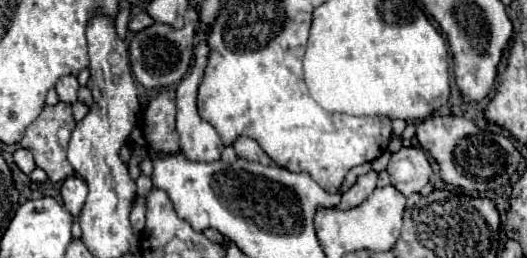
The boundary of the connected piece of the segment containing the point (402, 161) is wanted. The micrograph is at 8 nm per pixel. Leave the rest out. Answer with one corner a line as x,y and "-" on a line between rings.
402,147
398,153
392,155
388,163
388,175
392,185
400,193
412,195
418,193
428,183
432,175
432,167
422,149

